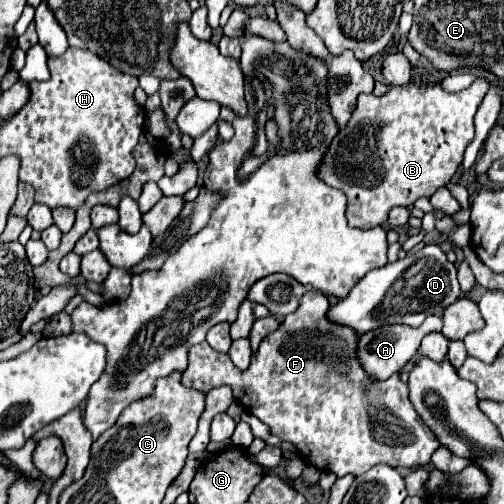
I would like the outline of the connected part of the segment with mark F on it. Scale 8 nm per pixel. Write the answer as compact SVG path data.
M307 292L301 298L299 308L293 314L285 316L283 324L261 342L259 350L251 358L251 366L245 372L235 368L235 364L229 360L229 354L213 350L207 342L193 346L189 352L189 366L183 372L183 384L201 392L209 392L213 386L231 386L235 400L243 402L245 408L251 410L251 414L267 424L273 436L293 442L305 462L311 462L321 470L335 472L337 476L359 476L377 464L389 464L393 468L427 466L441 442L437 440L437 436L433 436L433 430L429 430L429 426L417 416L409 400L407 384L401 382L399 374L383 382L371 380L359 366L355 356L357 334L353 334L345 326L331 324L325 318L327 310L329 300L323 294Z

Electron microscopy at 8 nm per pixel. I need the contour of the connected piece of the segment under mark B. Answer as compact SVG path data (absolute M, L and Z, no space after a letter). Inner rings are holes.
M477 78L467 90L447 92L439 84L419 88L415 84L393 86L385 96L361 94L357 98L357 108L347 124L331 142L327 154L323 156L317 176L321 182L345 192L347 196L347 220L355 228L375 228L387 224L387 214L393 206L411 206L421 196L431 198L441 186L447 186L457 172L463 152L473 140L473 118L477 106L489 90L487 78Z

